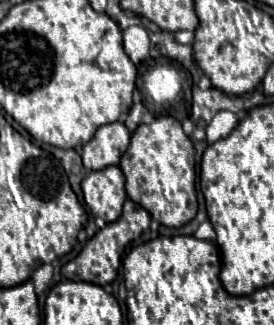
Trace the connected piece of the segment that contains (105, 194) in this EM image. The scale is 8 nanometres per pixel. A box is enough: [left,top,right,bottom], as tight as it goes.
[82,166,126,222]

